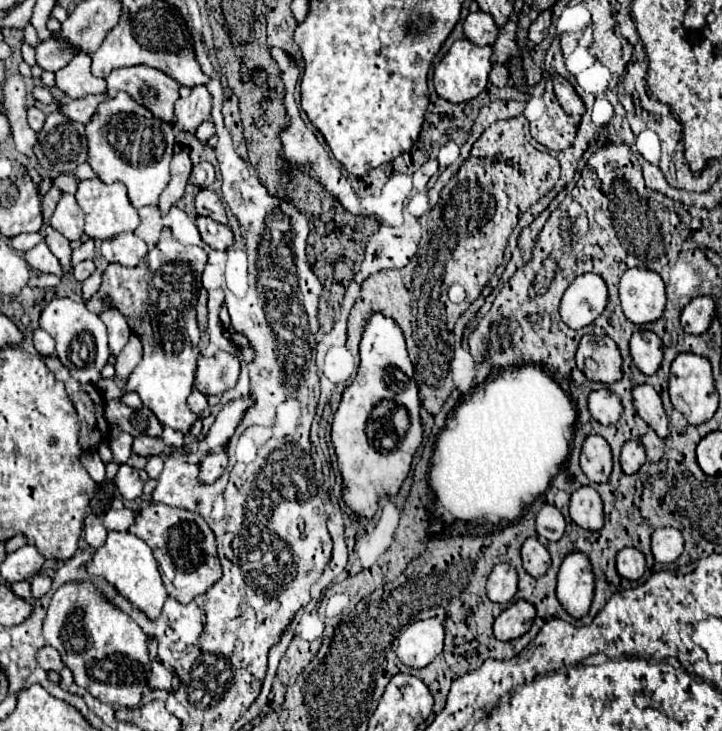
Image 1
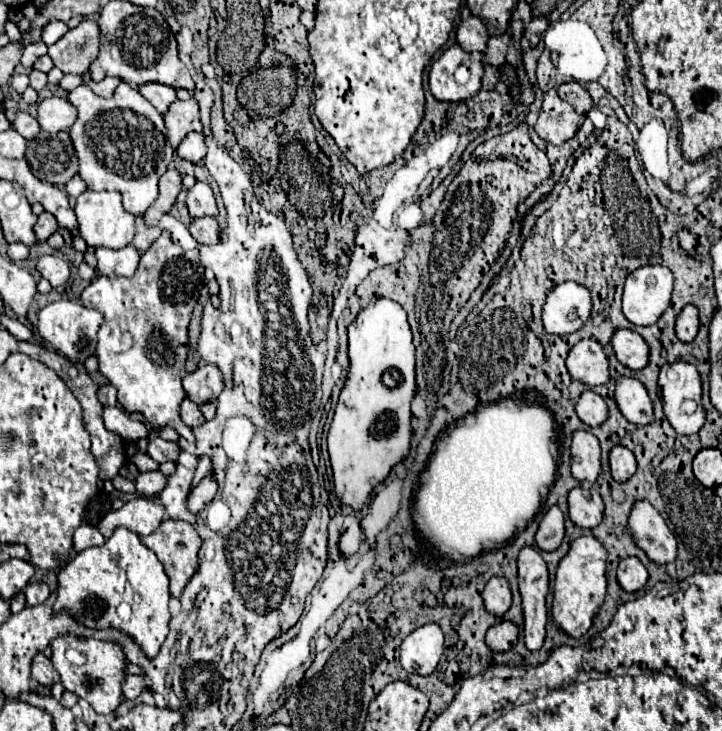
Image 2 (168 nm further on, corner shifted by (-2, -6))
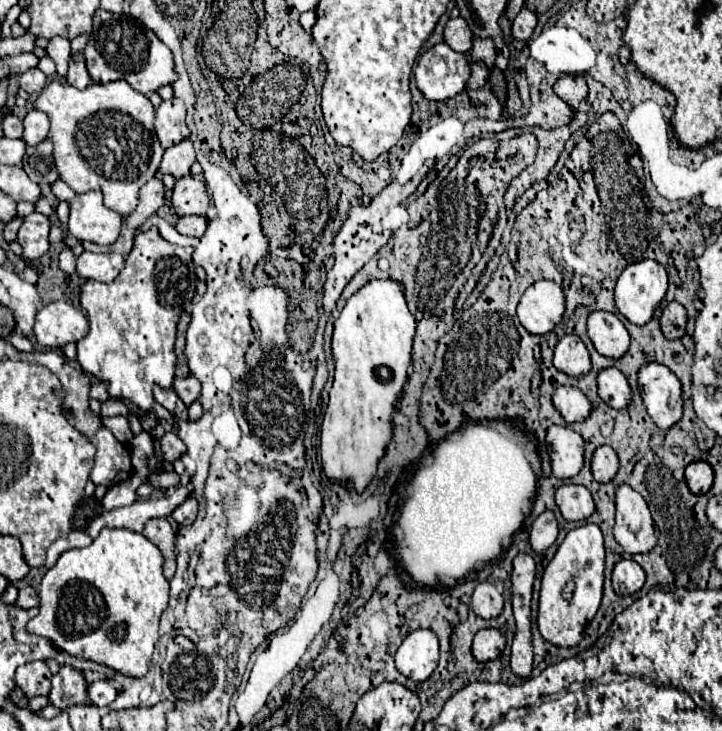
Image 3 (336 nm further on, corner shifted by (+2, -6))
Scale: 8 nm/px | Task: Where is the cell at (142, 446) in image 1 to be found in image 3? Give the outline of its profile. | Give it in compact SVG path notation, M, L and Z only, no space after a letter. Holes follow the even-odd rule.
M172 431L164 433L164 437L160 439L160 447L162 447L164 461L170 461L170 463L174 463L176 459L180 459L186 453L184 441L176 433L172 433Z

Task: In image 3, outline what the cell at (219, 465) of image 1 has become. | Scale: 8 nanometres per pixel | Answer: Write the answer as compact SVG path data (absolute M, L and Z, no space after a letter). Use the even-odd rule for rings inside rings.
M188 497L182 505L178 505L178 507L174 509L174 513L172 513L170 517L172 517L172 521L176 523L176 529L180 529L180 527L192 525L194 519L196 519L196 513L198 513L198 503L196 503L194 497Z

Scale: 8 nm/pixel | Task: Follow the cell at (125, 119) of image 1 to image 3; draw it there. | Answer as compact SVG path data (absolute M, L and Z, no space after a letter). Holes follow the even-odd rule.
M52 81L48 83L36 101L34 109L42 111L50 119L48 141L54 145L54 159L58 175L64 183L68 183L76 193L88 193L90 189L100 189L104 195L104 205L128 217L138 205L138 189L156 175L164 149L160 147L154 131L154 107L146 95L132 89L124 81L112 81L106 85L92 85L86 89L76 89L68 83Z

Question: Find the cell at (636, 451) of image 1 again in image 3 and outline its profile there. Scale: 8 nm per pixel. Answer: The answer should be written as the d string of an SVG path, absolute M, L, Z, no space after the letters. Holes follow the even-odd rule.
M598 447L592 455L592 475L598 483L608 483L618 471L618 455L612 447Z

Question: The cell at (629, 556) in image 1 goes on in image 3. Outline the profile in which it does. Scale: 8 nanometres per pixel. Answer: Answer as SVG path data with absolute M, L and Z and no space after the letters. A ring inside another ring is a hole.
M622 559L614 565L612 573L612 587L618 595L632 595L642 589L644 585L644 571L642 567L632 559Z

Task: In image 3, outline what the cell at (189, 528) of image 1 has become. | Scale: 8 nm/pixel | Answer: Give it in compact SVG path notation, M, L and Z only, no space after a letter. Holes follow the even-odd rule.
M150 519L142 531L164 557L164 577L170 579L176 571L176 531L168 519Z

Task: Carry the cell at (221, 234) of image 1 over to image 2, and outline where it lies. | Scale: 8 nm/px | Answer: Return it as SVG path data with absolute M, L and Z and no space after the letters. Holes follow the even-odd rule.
M214 217L192 219L190 233L202 245L214 245L220 239L220 227L218 227L218 221Z

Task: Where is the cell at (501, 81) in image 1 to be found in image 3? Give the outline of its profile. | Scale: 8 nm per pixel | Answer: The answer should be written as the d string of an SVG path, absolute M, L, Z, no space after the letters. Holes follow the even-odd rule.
M476 61L470 65L470 79L468 79L468 89L478 89L482 85L486 85L488 81L488 67L484 67L484 63Z

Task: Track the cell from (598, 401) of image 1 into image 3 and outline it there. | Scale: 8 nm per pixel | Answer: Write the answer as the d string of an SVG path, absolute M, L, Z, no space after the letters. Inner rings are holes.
M572 385L556 387L556 391L552 393L552 403L566 423L584 421L592 409L588 397L578 387L572 387Z

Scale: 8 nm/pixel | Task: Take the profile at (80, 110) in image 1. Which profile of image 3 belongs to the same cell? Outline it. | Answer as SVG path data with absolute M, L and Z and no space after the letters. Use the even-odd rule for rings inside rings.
M32 109L32 111L24 117L22 125L24 125L22 139L26 141L26 145L38 145L40 141L46 139L48 129L50 129L50 123L48 123L46 113L36 111L36 109Z

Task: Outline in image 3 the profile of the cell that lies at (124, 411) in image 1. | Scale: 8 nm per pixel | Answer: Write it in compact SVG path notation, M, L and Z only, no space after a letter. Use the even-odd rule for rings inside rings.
M106 399L102 403L102 415L104 417L114 417L114 415L128 415L128 407L122 399Z

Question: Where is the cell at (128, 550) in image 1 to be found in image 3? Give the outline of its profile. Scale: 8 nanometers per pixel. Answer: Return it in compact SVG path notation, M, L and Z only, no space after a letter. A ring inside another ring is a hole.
M102 529L92 545L66 551L58 563L48 569L38 589L40 613L28 621L32 635L52 641L52 645L72 657L102 663L126 677L144 677L150 667L154 645L158 641L158 619L168 607L168 579L162 575L160 549L142 533L128 529Z

